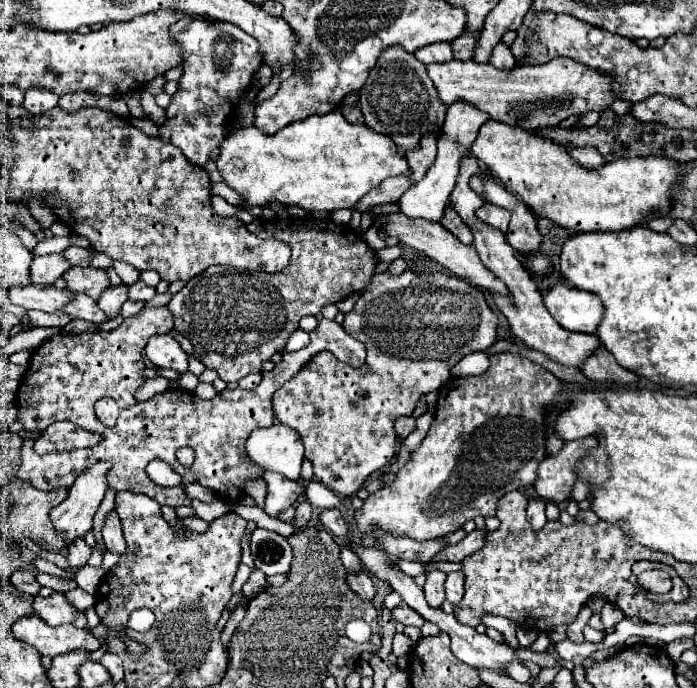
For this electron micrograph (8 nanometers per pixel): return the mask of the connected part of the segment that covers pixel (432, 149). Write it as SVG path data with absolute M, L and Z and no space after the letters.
M424 132L422 140L418 142L418 148L414 148L406 154L413 181L418 182L422 179L426 170L430 168L430 164L434 162L434 156L436 156L436 134Z

